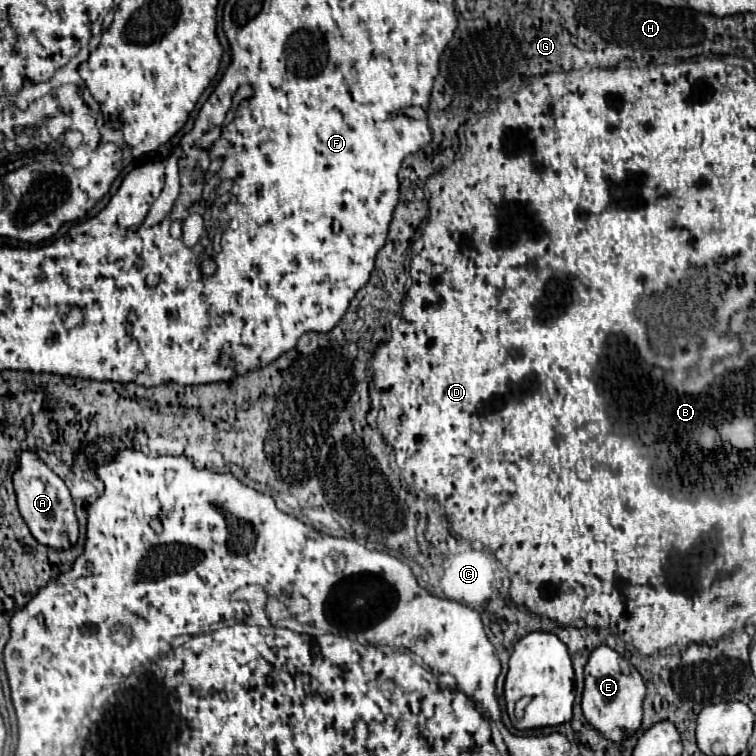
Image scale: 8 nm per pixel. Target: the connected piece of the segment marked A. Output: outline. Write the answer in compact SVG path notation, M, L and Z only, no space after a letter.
M18 451L18 469L12 475L12 483L20 515L24 517L36 541L48 547L72 547L78 539L78 521L70 491L64 481L38 457L36 451Z

